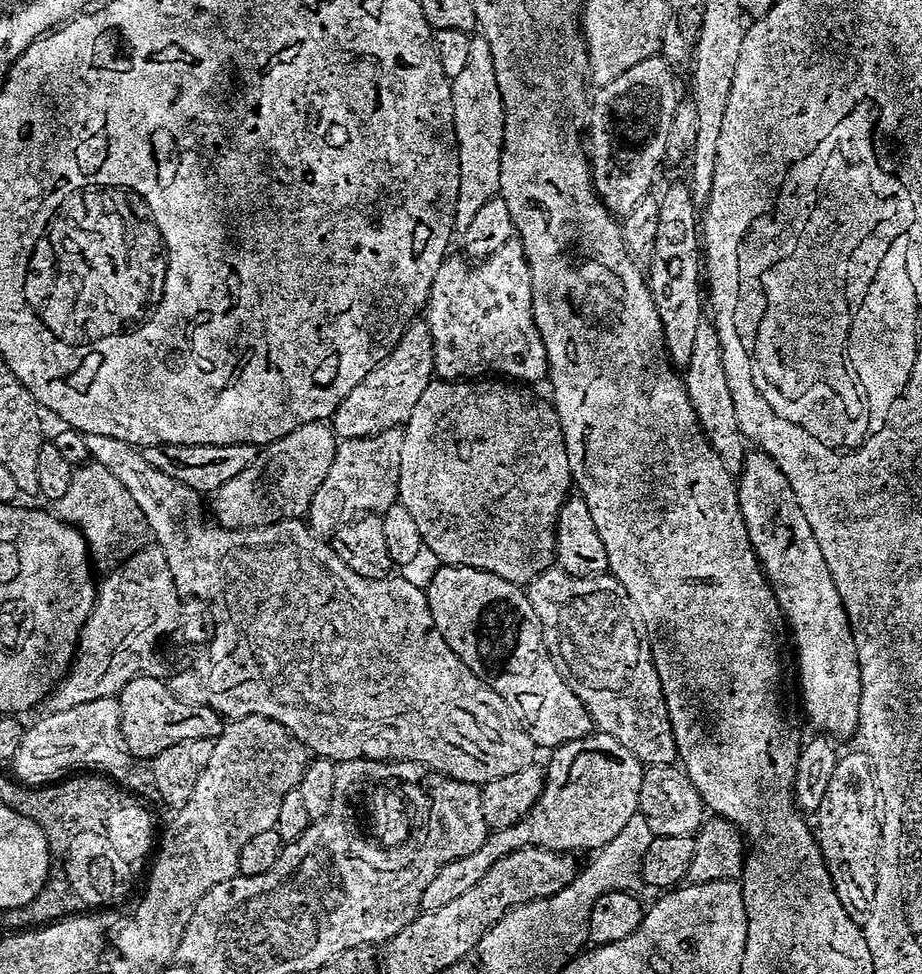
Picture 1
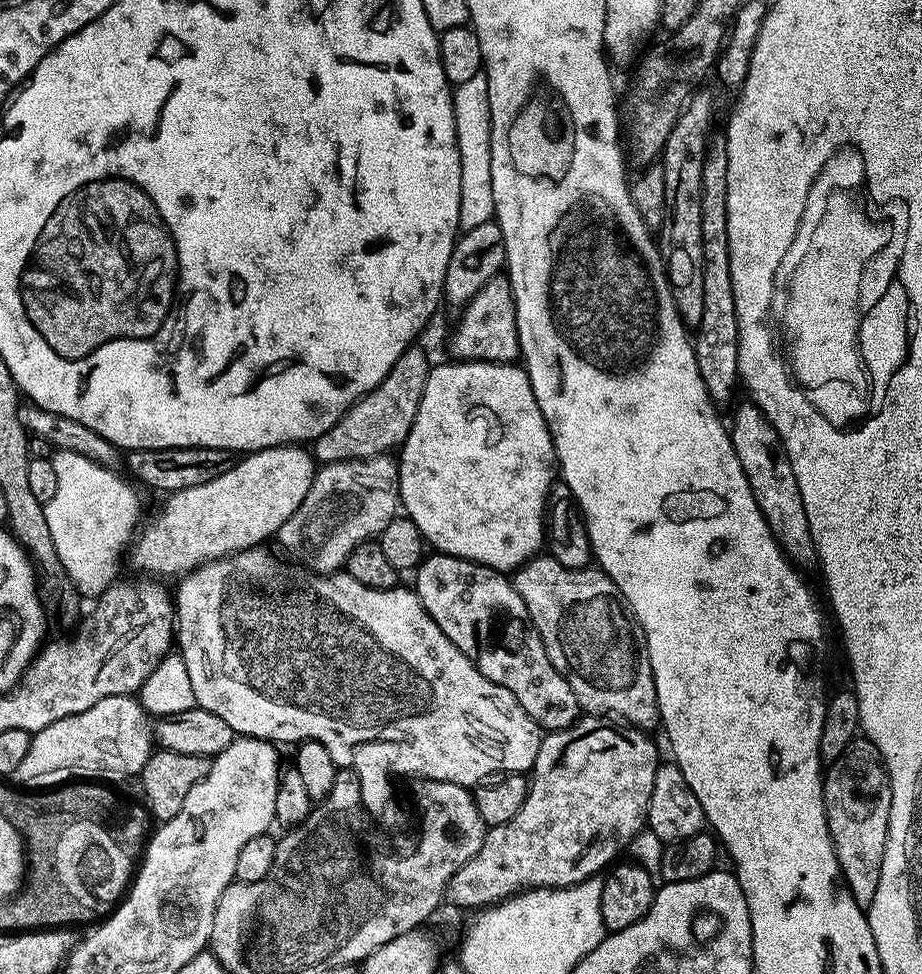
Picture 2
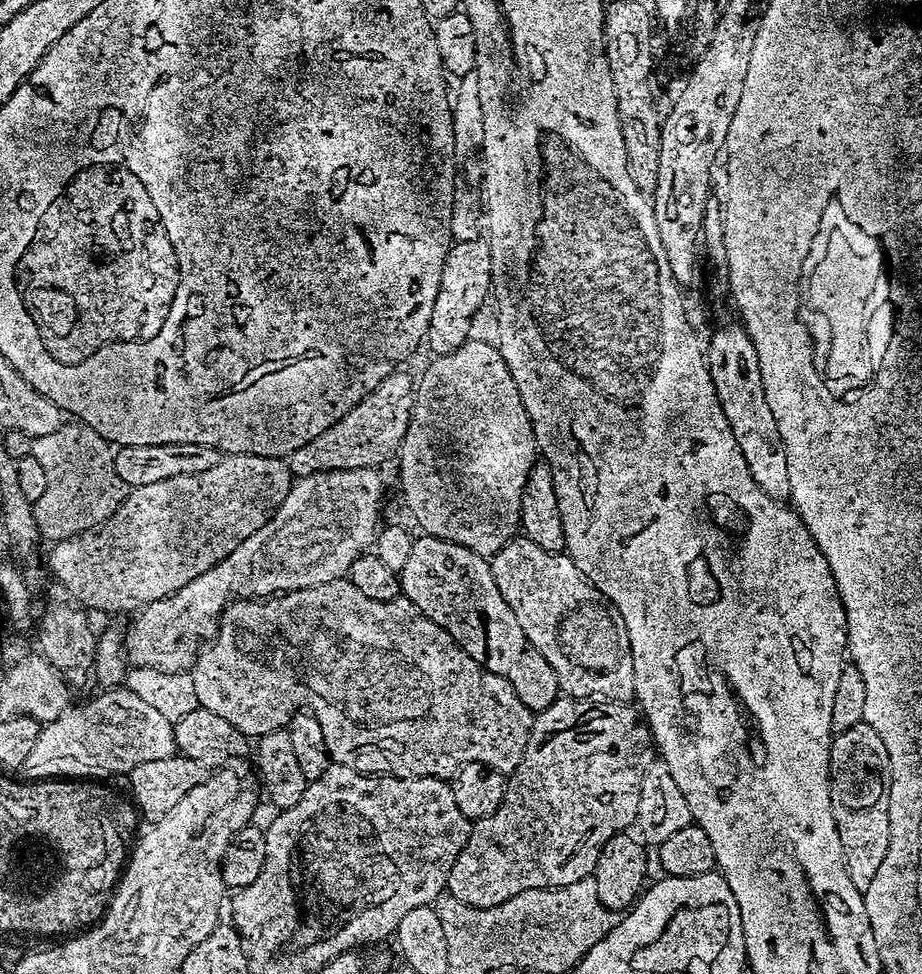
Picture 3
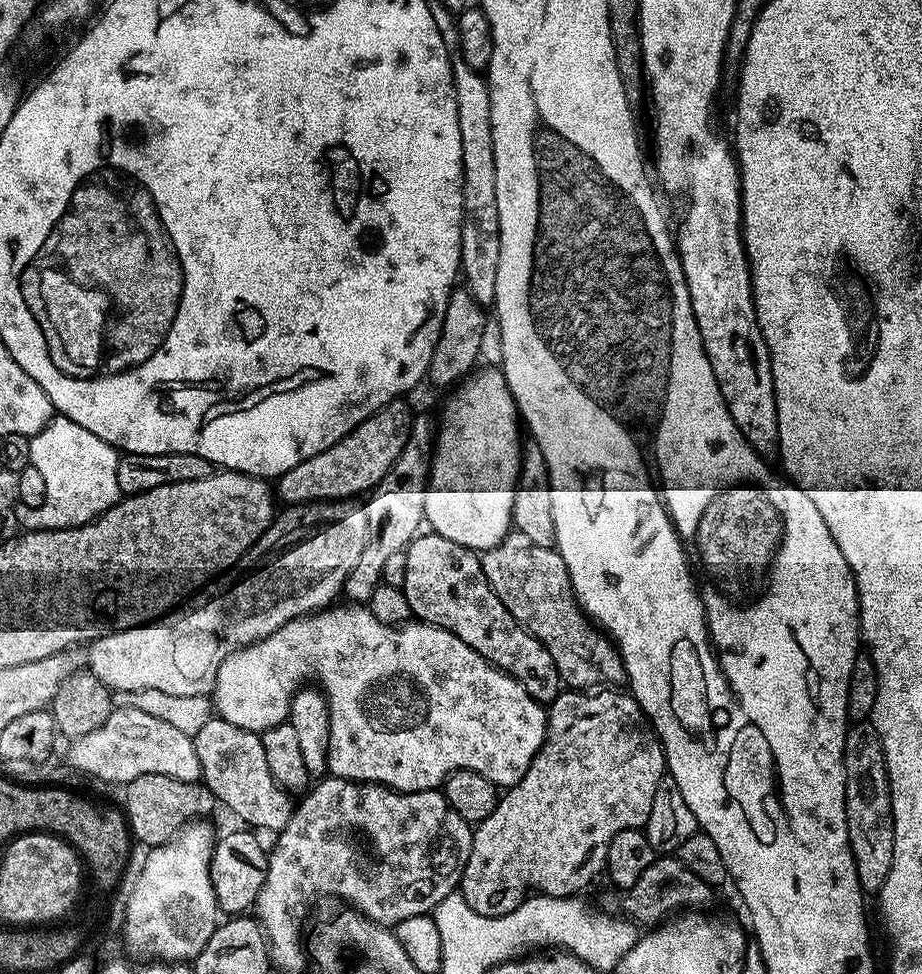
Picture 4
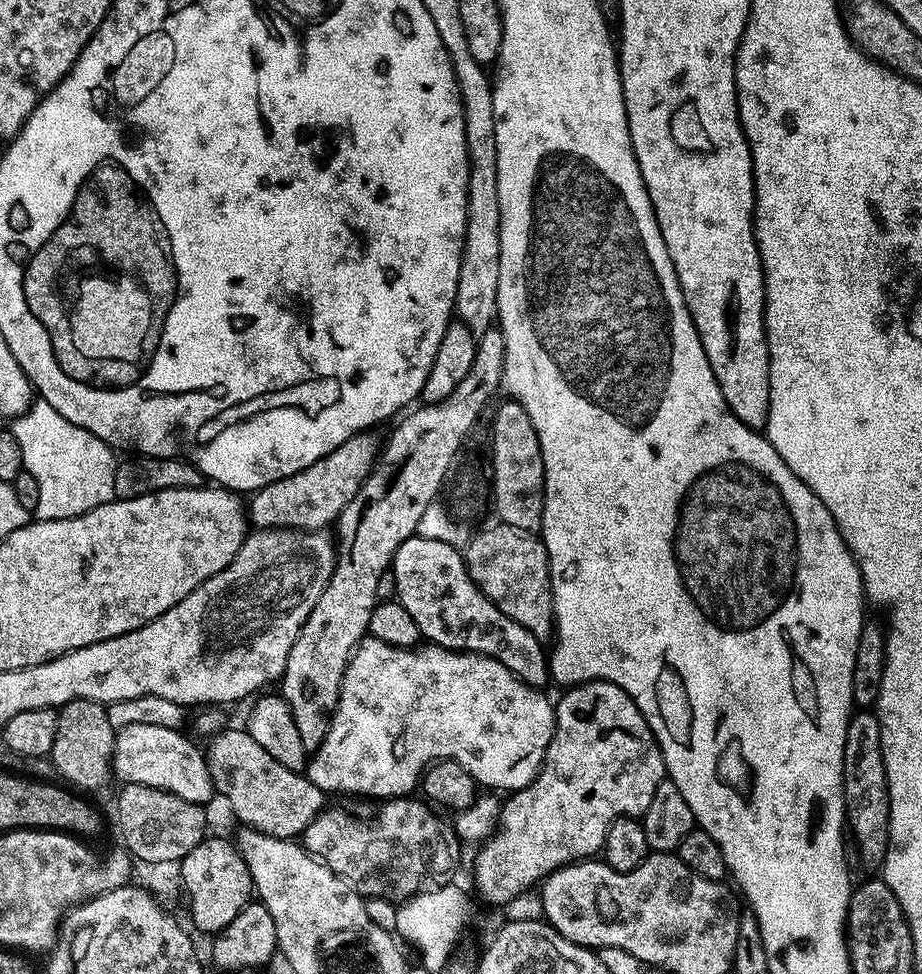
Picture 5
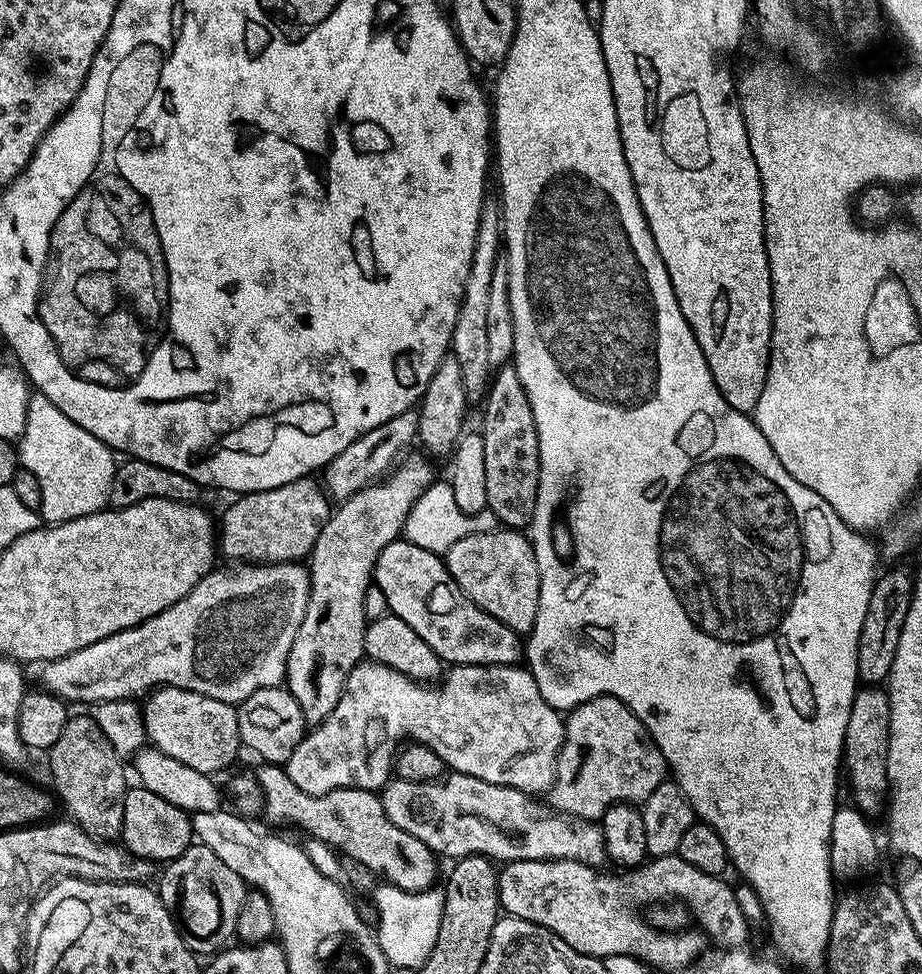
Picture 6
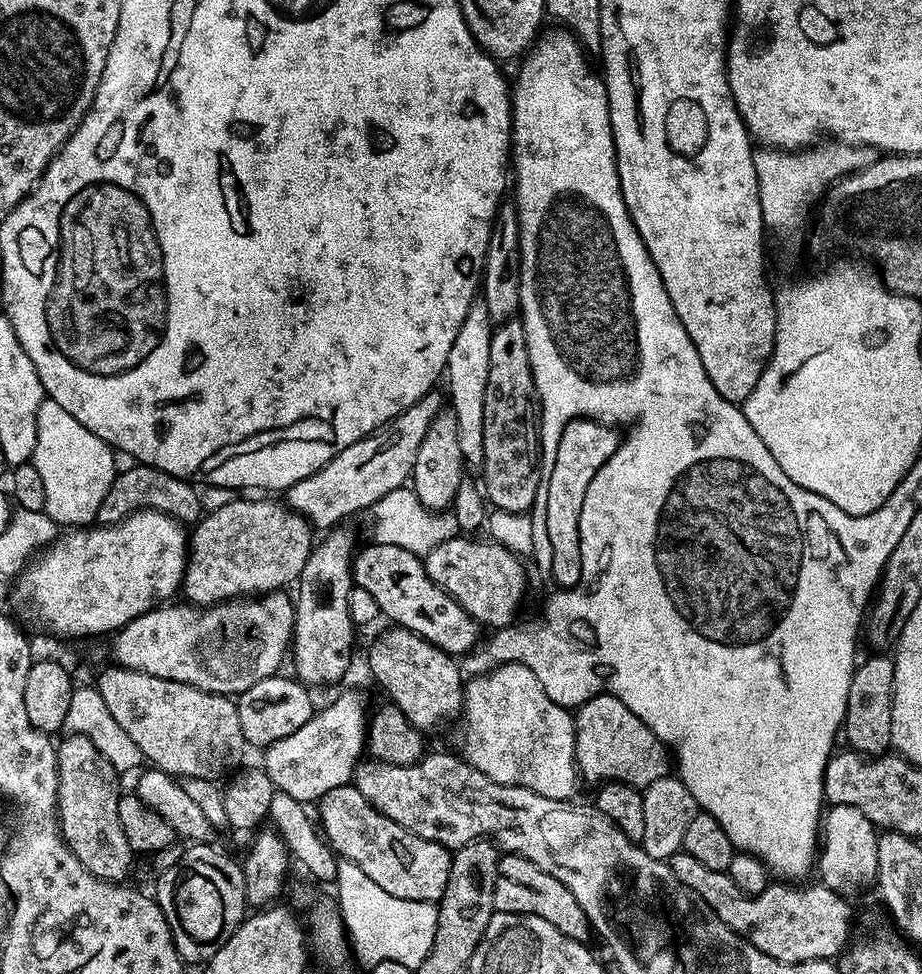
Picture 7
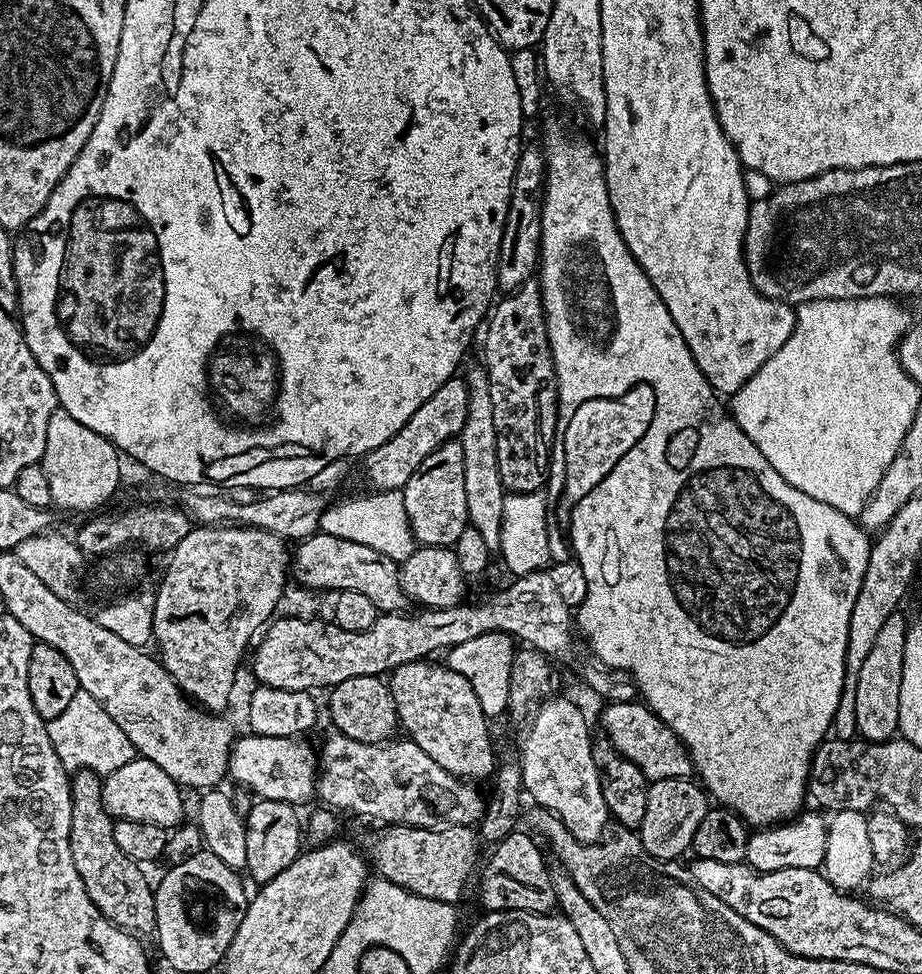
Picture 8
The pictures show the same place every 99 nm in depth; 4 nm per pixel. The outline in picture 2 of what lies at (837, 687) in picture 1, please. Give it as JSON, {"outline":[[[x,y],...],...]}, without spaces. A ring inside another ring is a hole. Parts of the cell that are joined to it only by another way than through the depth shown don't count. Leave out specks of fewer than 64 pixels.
{"outline":[[[751,402],[740,404],[730,420],[730,435],[734,454],[738,454],[738,462],[742,462],[742,470],[750,482],[750,490],[788,559],[797,565],[813,563],[814,545],[808,529],[806,510],[802,506],[802,498],[798,490],[798,482],[794,478],[794,470],[790,466],[790,458],[784,449],[784,443],[774,430],[772,423],[766,419],[763,410]]]}

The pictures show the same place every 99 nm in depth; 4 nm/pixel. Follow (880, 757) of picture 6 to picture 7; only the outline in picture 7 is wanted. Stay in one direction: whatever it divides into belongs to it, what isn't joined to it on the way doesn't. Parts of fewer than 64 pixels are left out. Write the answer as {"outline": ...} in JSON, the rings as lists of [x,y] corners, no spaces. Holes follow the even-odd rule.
{"outline":[[[872,654],[869,660],[861,659],[856,665],[850,682],[850,694],[846,702],[846,718],[842,729],[843,739],[848,739],[847,747],[853,752],[867,754],[869,757],[887,753],[893,747],[892,730],[892,683],[894,682],[895,659],[888,654]]]}

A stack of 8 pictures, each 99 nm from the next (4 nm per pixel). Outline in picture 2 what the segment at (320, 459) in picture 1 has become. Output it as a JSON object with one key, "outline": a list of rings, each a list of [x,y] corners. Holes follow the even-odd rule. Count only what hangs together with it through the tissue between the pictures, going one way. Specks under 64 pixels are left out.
{"outline":[[[281,446],[267,448],[237,459],[231,468],[220,472],[201,484],[189,488],[179,488],[167,497],[160,508],[160,513],[139,529],[126,560],[137,568],[137,573],[147,574],[152,578],[173,576],[179,578],[188,575],[190,569],[202,566],[211,560],[229,556],[231,552],[241,552],[265,543],[267,536],[275,537],[281,526],[290,518],[306,496],[318,471],[317,461],[311,451],[304,446]]]}

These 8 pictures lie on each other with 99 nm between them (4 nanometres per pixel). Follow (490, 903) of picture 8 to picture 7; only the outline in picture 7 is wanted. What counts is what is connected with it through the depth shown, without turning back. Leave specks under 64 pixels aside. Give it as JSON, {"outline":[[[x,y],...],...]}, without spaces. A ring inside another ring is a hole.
{"outline":[[[504,854],[500,857],[500,873],[494,886],[494,906],[498,912],[513,912],[514,914],[530,914],[538,918],[546,918],[550,926],[562,930],[564,936],[584,942],[590,936],[590,925],[578,898],[558,882],[546,870],[538,870],[534,862],[515,854]]]}

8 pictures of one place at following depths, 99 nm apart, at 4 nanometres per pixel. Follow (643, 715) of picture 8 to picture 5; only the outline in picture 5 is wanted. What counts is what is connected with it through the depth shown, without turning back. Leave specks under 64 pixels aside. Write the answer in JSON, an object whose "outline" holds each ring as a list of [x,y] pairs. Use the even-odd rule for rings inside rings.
{"outline":[[[589,680],[586,684],[569,687],[565,692],[568,693],[560,701],[557,699],[554,704],[556,724],[552,727],[552,737],[544,755],[544,762],[540,765],[539,774],[525,788],[511,793],[503,801],[500,809],[500,823],[496,831],[479,845],[480,853],[476,856],[476,892],[488,904],[508,904],[511,900],[518,899],[527,888],[535,889],[541,880],[545,880],[559,868],[564,868],[567,864],[575,864],[578,860],[595,857],[603,849],[608,827],[615,820],[621,820],[623,816],[643,817],[645,810],[654,799],[654,790],[658,790],[660,783],[666,779],[664,755],[660,749],[660,743],[654,738],[646,718],[640,713],[636,703],[626,694],[626,690],[622,690],[616,684],[611,684],[609,680]]]}

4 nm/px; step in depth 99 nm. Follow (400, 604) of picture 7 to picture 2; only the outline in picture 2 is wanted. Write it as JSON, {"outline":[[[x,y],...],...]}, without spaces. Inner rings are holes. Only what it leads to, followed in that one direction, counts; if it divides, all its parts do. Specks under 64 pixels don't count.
{"outline":[[[443,554],[425,555],[416,565],[414,575],[415,594],[430,618],[438,622],[442,634],[469,656],[490,682],[510,690],[537,724],[555,730],[567,728],[577,719],[574,694],[566,678],[550,662],[543,642],[528,621],[522,598],[507,575],[473,560]]]}

